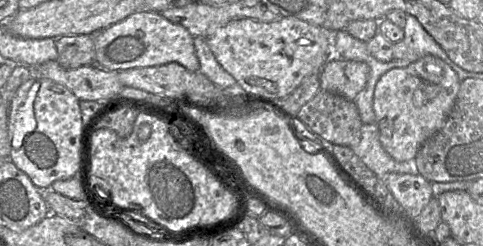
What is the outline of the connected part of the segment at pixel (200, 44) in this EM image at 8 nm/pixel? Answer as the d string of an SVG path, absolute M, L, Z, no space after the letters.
M194 36L194 47L200 63L199 71L202 74L221 88L230 88L237 85L235 78L215 58L207 43L207 37Z

